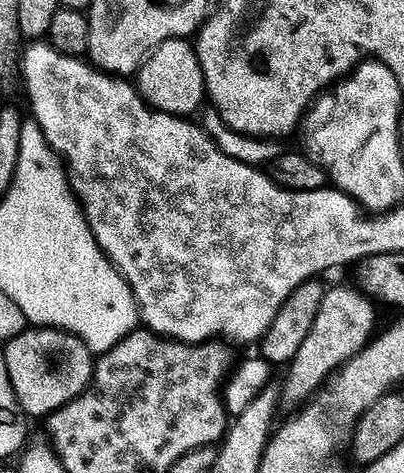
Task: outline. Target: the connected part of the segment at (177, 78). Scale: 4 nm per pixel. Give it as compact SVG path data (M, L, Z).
M167 38L160 42L140 64L134 75L134 85L144 101L154 110L181 116L195 115L200 101L205 101L204 77L198 64L196 47L188 38Z

